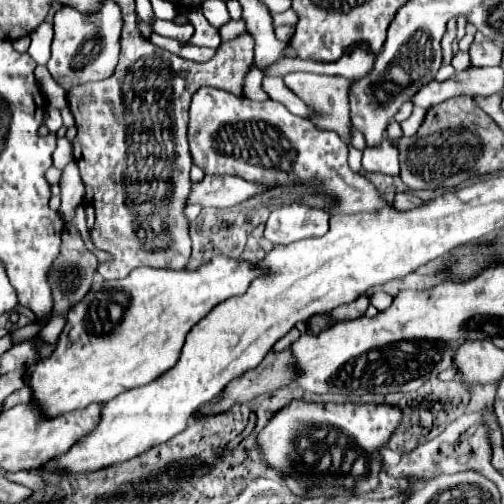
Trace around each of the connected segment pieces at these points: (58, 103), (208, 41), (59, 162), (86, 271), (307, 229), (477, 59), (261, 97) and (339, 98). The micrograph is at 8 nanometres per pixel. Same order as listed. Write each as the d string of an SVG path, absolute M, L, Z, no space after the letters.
M42 65L36 67L36 81L38 81L40 91L44 93L50 107L56 107L56 109L66 107L66 95L68 93L62 91L62 87L52 79L52 75L48 73L46 67L42 67Z
M200 7L186 11L186 17L190 19L190 23L192 23L194 29L196 29L194 35L190 37L190 43L194 43L194 45L206 45L206 47L212 47L212 49L220 47L222 39L220 39L218 29L214 29L214 27L206 21L206 17L202 15L202 9L200 9Z
M64 137L64 139L58 139L56 143L56 149L54 149L54 155L52 155L52 165L56 169L64 169L68 165L68 161L72 161L72 143Z
M66 225L66 231L62 231L60 255L54 261L54 267L50 267L50 275L48 275L48 283L50 283L52 299L54 299L54 311L50 313L50 317L54 317L54 315L66 317L66 311L70 311L70 307L74 307L74 303L82 301L88 295L88 291L90 291L92 283L94 283L96 269L98 269L98 261L86 249L80 233L72 225Z
M284 205L270 213L264 229L264 237L274 245L288 245L292 241L322 237L329 230L328 213L318 207Z
M476 33L476 41L472 41L468 53L472 65L498 65L502 57L502 49L492 41L488 41L482 33Z
M252 63L250 71L246 73L246 83L244 83L244 95L248 95L254 101L266 101L269 99L267 93L262 89L262 77L264 73L256 67L256 63Z
M288 73L284 77L284 83L310 107L312 111L310 121L318 129L338 133L344 143L352 141L352 123L348 113L348 85L351 85L352 80L344 79L344 77L316 75L316 73Z

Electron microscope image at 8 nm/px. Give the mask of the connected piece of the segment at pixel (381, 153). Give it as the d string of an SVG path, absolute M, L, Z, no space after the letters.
M386 139L378 148L364 149L364 157L362 157L362 167L367 172L382 172L391 176L400 174L400 163L396 147Z

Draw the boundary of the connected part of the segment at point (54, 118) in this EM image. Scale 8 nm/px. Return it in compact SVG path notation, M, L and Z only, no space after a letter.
M48 109L48 115L46 115L44 125L48 127L48 131L50 131L50 133L56 133L56 131L62 127L62 117L60 117L60 111Z

